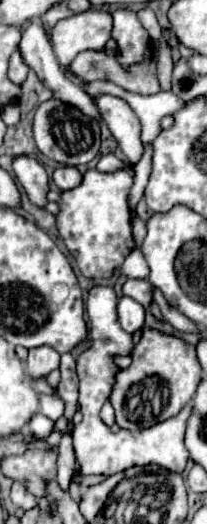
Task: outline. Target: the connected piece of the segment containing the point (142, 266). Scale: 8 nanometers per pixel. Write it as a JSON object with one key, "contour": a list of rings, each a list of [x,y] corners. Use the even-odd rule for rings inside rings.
{"contour":[[[133,249],[129,253],[129,257],[125,259],[125,263],[121,265],[123,275],[127,275],[129,279],[145,279],[149,275],[149,267],[141,255],[139,249]]]}

